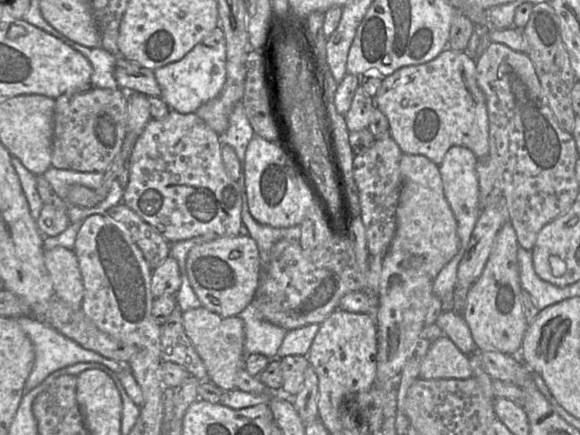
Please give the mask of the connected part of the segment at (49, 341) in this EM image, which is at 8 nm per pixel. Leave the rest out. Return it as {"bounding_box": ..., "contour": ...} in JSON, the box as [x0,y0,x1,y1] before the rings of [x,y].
{"bounding_box":[16,317,124,394],"contour":[[[18,317],[16,318],[23,331],[30,338],[34,351],[35,361],[33,368],[27,378],[24,386],[24,394],[29,392],[36,386],[40,385],[51,373],[81,362],[96,362],[101,363],[110,368],[114,373],[122,370],[124,365],[113,359],[106,358],[94,351],[88,350],[80,346],[74,340],[62,335],[51,326],[36,320],[33,317]]]}

